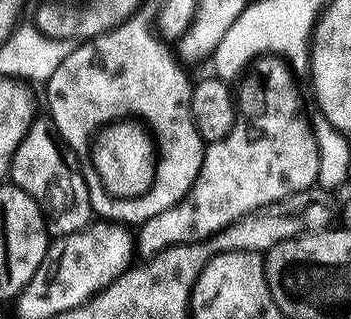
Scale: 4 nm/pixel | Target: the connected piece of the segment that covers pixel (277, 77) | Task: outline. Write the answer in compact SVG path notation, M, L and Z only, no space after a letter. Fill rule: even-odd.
M261 55L254 58L248 72L237 82L238 89L236 85L236 112L232 131L224 135L224 139L209 142L205 146L200 171L185 195L172 207L160 211L160 215L137 226L136 249L143 258L154 257L169 245L205 241L236 219L268 203L290 197L293 193L307 192L317 182L318 139L315 126L306 118L298 81L294 78L293 71L286 66L286 61L287 58L282 55Z

